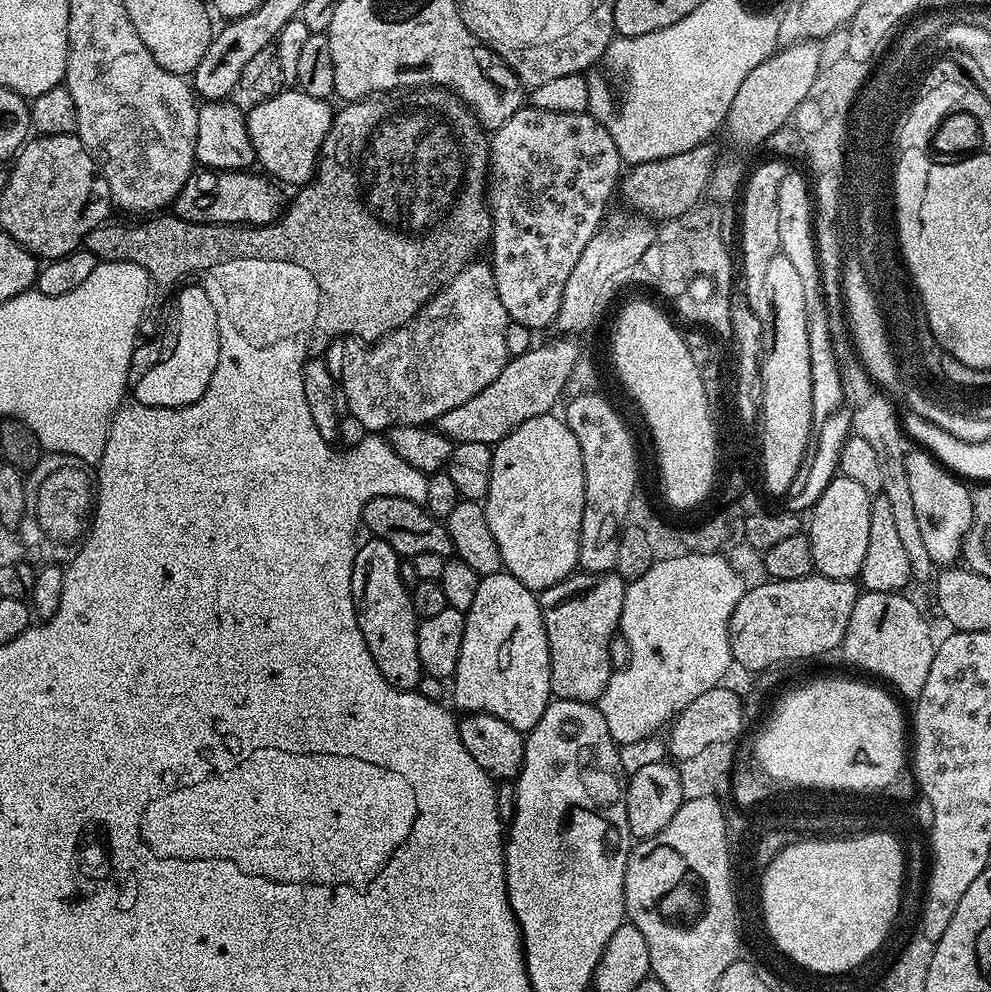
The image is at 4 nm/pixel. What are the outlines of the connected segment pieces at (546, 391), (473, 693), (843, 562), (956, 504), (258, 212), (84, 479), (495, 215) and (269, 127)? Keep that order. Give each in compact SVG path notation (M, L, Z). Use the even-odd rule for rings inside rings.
M566 336L555 337L546 344L535 345L526 354L511 357L507 364L504 364L501 374L494 378L494 382L484 387L464 402L461 406L448 410L446 414L442 414L434 422L436 430L444 436L450 438L454 444L465 444L466 442L482 442L489 446L494 446L502 438L506 437L514 431L522 422L529 421L530 418L547 415L561 392L567 389L568 380L572 374L572 370L576 364L576 360L580 353L580 347L576 343L570 341Z
M503 570L490 574L489 576L481 576L478 582L478 590L474 594L474 603L470 605L470 610L464 613L464 633L462 634L462 650L458 654L458 666L456 672L450 677L450 685L452 684L452 696L456 699L456 704L465 713L485 712L494 718L502 718L502 722L506 722L510 726L514 726L522 733L527 734L530 729L538 722L538 718L542 718L542 714L546 710L546 706L553 699L552 683L550 682L550 650L548 649L548 639L546 638L546 630L542 622L542 610L537 593L531 592L526 586L522 586L522 582L518 582L518 578L514 578Z
M839 474L833 476L833 480L821 490L812 508L812 517L806 520L806 535L810 554L814 554L815 571L826 578L850 580L859 577L862 562L866 559L872 496L851 478Z
M923 450L915 451L907 453L904 466L922 539L933 565L955 565L961 559L964 536L972 524L972 498L969 485L949 472L939 460L933 457L932 453Z
M196 170L178 194L174 205L175 215L192 220L195 224L272 224L280 219L285 207L281 189L267 175L255 176L255 171L217 172Z
M49 452L41 455L38 466L26 473L24 485L26 514L22 514L18 535L24 544L25 553L29 557L33 556L40 566L67 565L84 543L94 512L94 480L89 465L61 452Z
M525 106L519 108L514 114L510 114L510 118L506 118L506 122L502 122L502 126L494 129L490 136L486 181L486 203L488 215L492 218L490 263L498 290L498 298L502 298L502 306L511 323L539 330L539 328L546 327L547 324L549 327L555 321L558 306L562 302L562 290L566 290L566 278L570 278L570 270L574 270L574 262L578 262L578 258L582 258L582 250L586 250L586 242L590 242L590 238L594 238L596 231L605 223L604 211L608 208L608 199L611 198L612 192L614 196L621 179L622 161L618 154L618 146L614 146L612 128L609 125L599 124L588 112L554 114L554 110L538 110L531 106Z
M283 90L247 109L248 133L256 148L256 160L273 181L303 186L315 176L318 153L332 125L334 108L330 105L328 100L310 98L310 94L299 90Z

